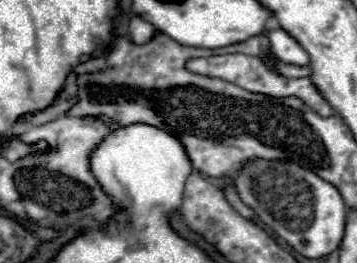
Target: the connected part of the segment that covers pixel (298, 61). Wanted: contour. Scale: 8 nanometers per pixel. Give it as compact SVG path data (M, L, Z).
M283 29L269 31L269 41L275 57L289 65L309 65L307 51Z

